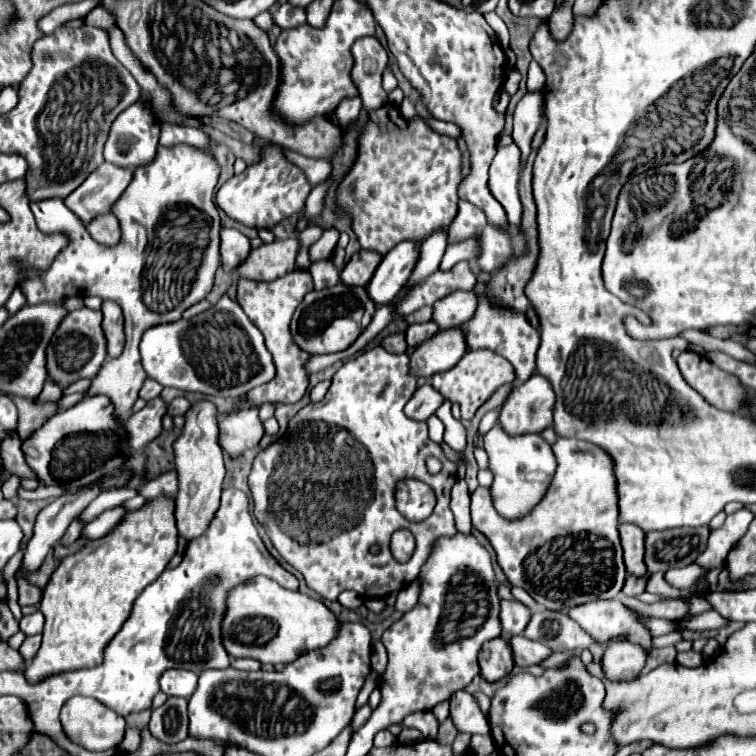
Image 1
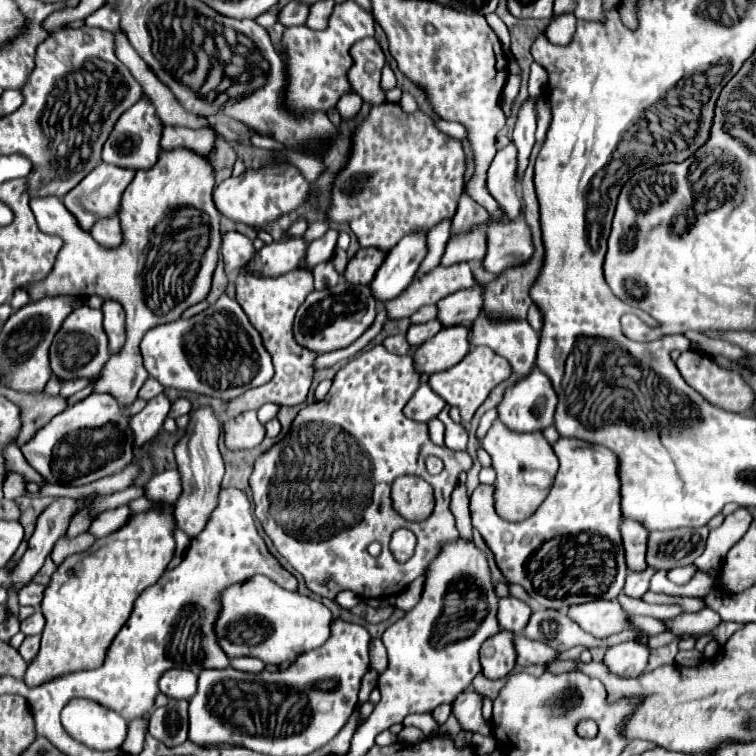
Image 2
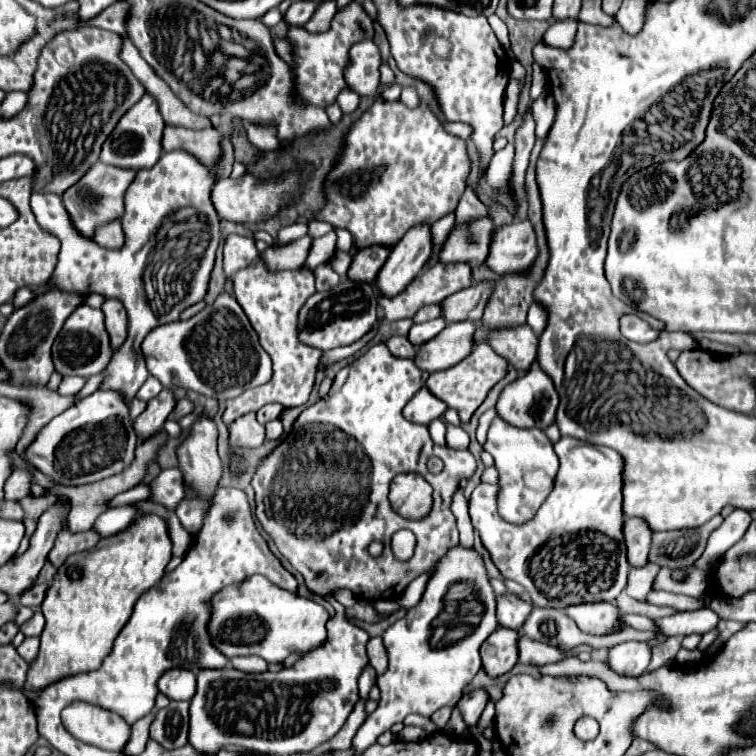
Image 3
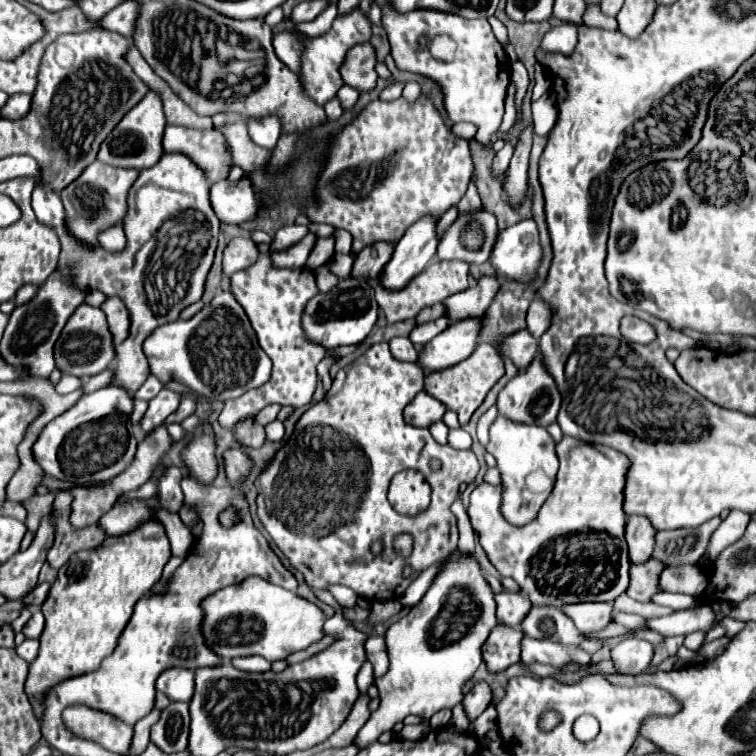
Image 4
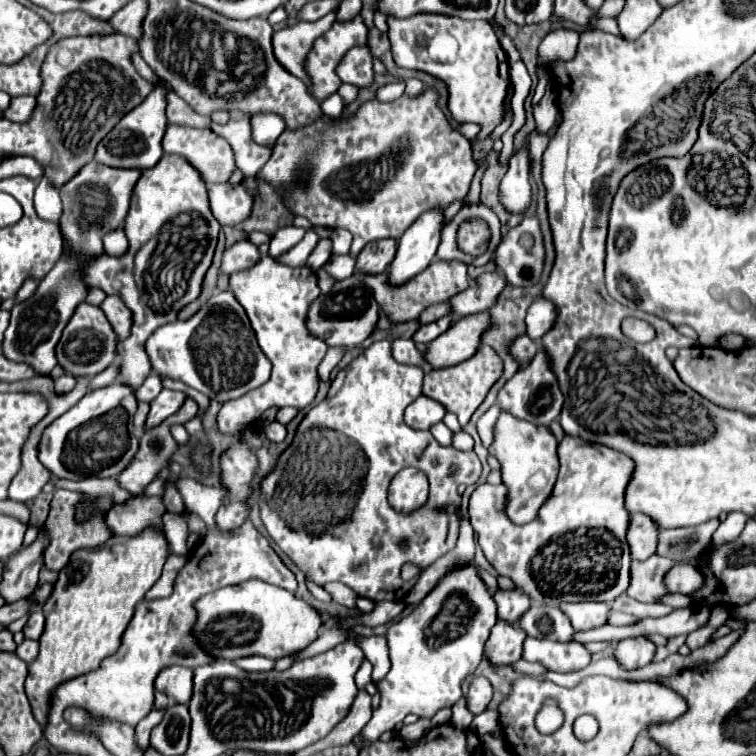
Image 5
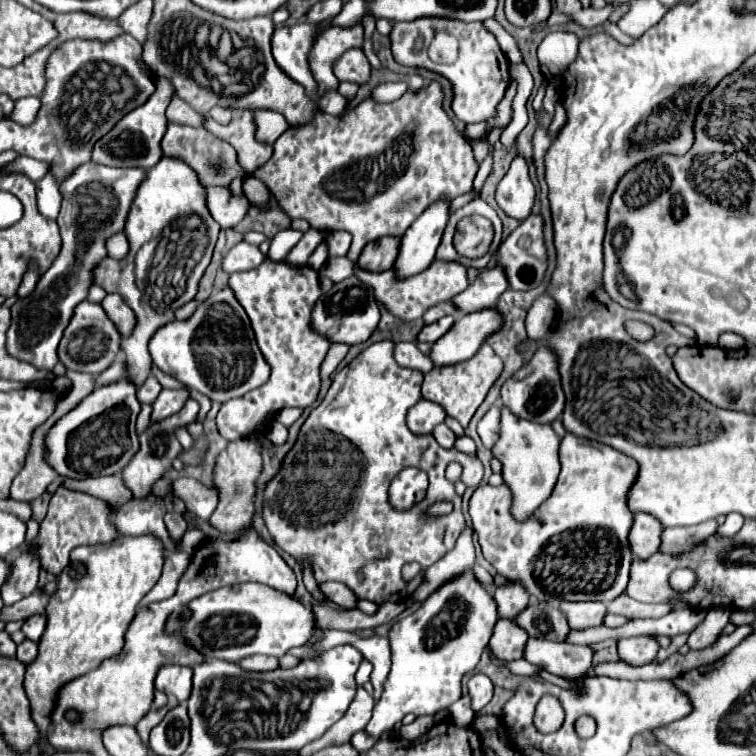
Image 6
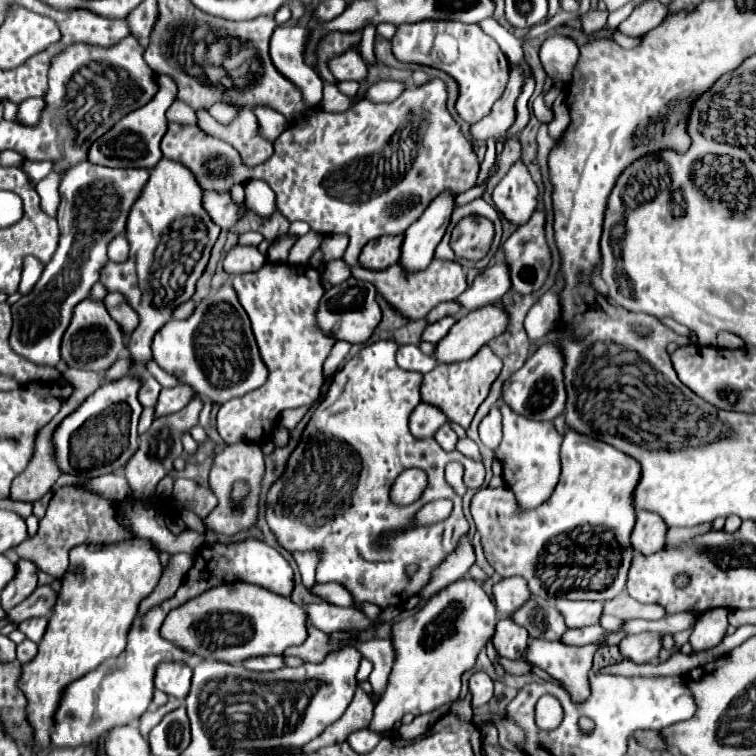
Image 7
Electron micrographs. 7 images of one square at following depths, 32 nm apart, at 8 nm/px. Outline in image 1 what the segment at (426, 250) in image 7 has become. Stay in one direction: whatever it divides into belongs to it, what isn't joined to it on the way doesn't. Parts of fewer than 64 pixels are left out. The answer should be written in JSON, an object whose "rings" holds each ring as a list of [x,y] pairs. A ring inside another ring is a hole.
{"rings":[[[406,240],[396,244],[396,248],[384,256],[378,270],[374,272],[374,278],[366,286],[370,298],[376,304],[388,304],[400,294],[420,260],[420,250],[422,244],[412,244],[412,240]]]}

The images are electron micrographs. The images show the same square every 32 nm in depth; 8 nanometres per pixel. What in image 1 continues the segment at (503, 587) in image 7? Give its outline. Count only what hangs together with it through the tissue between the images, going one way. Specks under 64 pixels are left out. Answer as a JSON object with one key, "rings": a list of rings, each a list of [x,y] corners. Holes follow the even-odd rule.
{"rings":[[[514,598],[500,602],[500,624],[502,624],[504,634],[508,636],[522,634],[528,620],[530,620],[530,610],[522,602]]]}

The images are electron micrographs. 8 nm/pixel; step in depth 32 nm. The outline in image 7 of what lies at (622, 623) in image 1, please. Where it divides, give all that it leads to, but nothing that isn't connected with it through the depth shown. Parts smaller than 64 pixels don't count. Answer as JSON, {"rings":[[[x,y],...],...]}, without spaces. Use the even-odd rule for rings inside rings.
{"rings":[[[556,600],[558,612],[564,616],[568,628],[584,628],[598,624],[603,603],[598,601]]]}

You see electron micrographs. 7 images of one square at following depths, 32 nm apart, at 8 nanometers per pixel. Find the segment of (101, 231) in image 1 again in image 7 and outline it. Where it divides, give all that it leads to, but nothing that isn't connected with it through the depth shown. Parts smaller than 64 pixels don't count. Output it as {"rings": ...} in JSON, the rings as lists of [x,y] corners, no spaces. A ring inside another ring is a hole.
{"rings":[[[116,236],[110,246],[108,246],[108,258],[112,262],[126,262],[128,260],[128,252],[126,252],[126,238],[124,236]]]}

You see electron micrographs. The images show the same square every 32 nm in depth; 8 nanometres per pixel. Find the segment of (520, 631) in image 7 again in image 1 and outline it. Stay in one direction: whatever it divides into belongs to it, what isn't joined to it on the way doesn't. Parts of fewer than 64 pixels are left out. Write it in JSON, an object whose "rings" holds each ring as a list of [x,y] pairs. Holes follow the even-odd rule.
{"rings":[[[502,634],[496,640],[488,640],[480,650],[480,656],[478,656],[480,674],[488,682],[506,678],[514,668],[514,656],[512,656],[512,648],[510,648],[508,640],[510,638],[506,638]]]}

